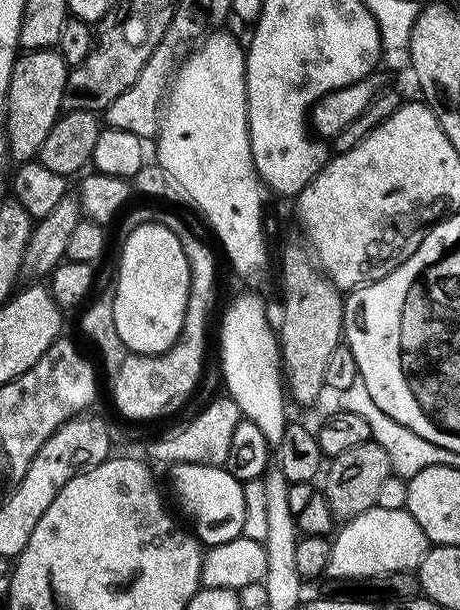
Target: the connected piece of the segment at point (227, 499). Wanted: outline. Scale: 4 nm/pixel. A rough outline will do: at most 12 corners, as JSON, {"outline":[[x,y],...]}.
{"outline":[[176,463],[171,487],[204,548],[244,534],[247,495],[226,466]]}

